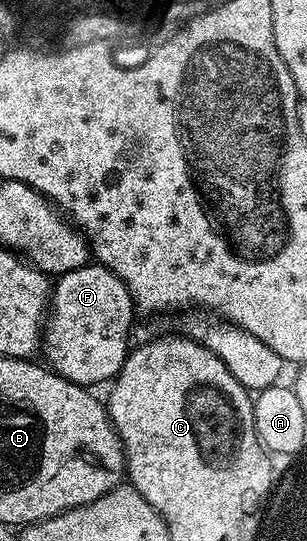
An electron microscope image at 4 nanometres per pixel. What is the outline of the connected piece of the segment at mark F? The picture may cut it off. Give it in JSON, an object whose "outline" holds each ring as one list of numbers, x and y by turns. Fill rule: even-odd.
{"outline":[[89,263,78,267,69,273,61,273,55,278,50,302,50,321,53,333,45,332,42,337,48,349,51,368,67,381,85,387,97,387,105,381,111,382,124,366,124,361,130,352,128,345,128,332,132,329,132,313,134,306,132,296,122,279,114,275,105,265]]}

